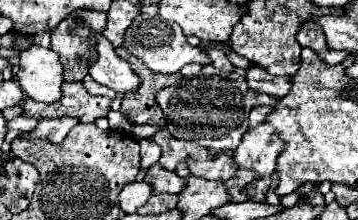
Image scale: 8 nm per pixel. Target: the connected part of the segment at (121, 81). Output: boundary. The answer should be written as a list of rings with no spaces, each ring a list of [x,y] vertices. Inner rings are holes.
[[[103,33],[97,35],[97,45],[95,47],[97,47],[95,49],[97,59],[89,67],[89,75],[97,83],[107,85],[113,91],[119,91],[119,93],[135,91],[139,87],[139,77],[131,71],[129,63],[115,53],[115,47],[111,47],[111,43],[107,43]]]

